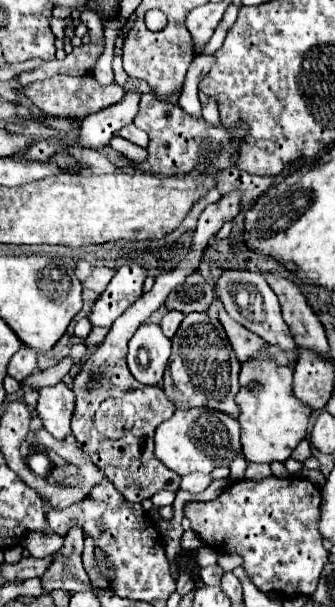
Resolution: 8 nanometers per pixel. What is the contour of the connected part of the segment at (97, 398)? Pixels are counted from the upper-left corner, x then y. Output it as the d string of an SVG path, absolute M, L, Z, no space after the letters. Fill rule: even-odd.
M230 192L222 196L216 204L210 204L200 214L192 250L186 254L182 264L172 272L160 274L152 290L140 296L118 320L114 320L110 334L104 338L104 342L96 348L96 352L86 360L86 364L74 378L72 390L76 394L76 408L72 416L72 434L76 436L82 452L90 456L90 460L104 472L104 476L114 484L114 488L122 492L122 496L126 496L126 500L130 502L142 502L146 498L152 498L160 490L176 492L180 488L180 476L162 466L162 462L154 456L154 430L156 426L166 422L176 408L166 398L160 386L142 386L138 380L134 380L126 366L128 340L138 330L138 326L142 326L142 322L164 304L166 296L178 284L182 284L188 274L194 272L194 268L200 264L204 248L208 246L208 240L222 228L224 222L234 220L240 210L240 192ZM108 422L132 422L132 428L122 438L112 440L108 438Z

